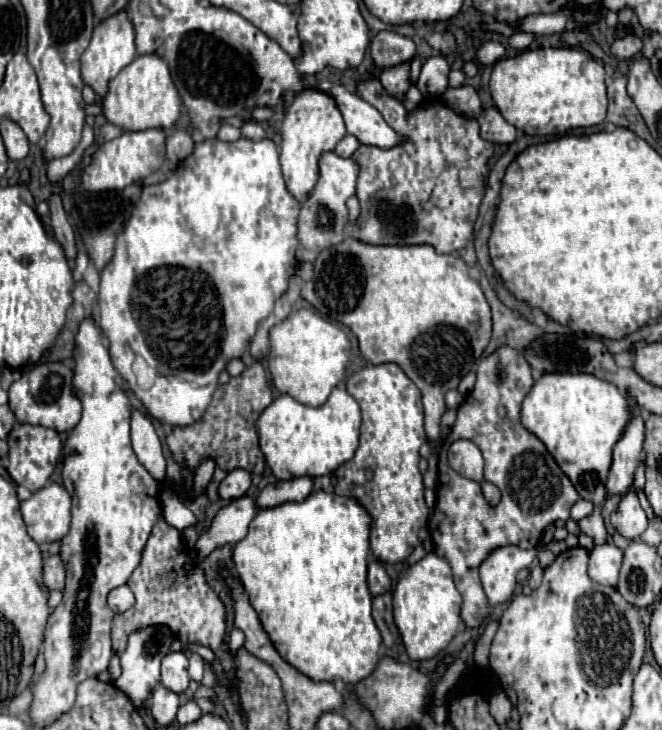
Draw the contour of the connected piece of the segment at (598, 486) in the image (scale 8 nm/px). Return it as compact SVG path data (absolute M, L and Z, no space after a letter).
M545 372L535 380L521 408L523 428L543 440L579 496L591 500L595 506L601 506L607 496L605 482L611 466L611 452L629 418L629 402L617 386L583 372Z

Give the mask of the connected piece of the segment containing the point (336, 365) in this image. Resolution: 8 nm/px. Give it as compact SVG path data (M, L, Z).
M301 308L293 316L285 318L271 328L271 350L269 350L269 372L275 388L281 394L289 394L301 404L323 406L331 390L343 380L345 366L349 362L351 344L347 334L323 320L317 312Z

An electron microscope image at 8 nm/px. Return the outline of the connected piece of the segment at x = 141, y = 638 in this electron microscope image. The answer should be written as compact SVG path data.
M159 624L159 626L145 626L145 628L139 628L135 630L129 640L127 640L127 648L125 652L121 654L121 668L123 668L123 674L117 678L115 686L119 690L123 690L131 702L139 708L145 698L151 694L153 686L159 682L159 672L161 672L161 660L167 656L171 644L175 640L175 634L171 632L171 628Z

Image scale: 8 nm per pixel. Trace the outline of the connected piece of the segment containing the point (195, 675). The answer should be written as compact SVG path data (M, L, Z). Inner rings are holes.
M191 654L191 658L189 658L189 676L199 682L201 676L203 676L203 668L205 668L203 658L199 654Z

